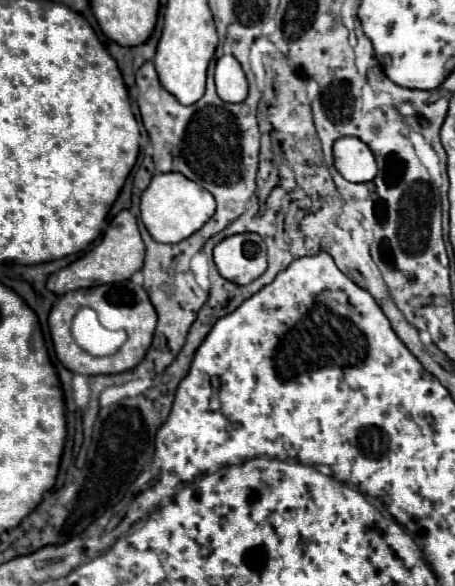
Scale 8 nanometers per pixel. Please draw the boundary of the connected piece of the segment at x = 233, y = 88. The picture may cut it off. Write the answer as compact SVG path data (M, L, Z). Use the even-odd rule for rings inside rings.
M228 53L216 61L214 81L216 81L218 97L226 103L242 103L248 95L248 83L244 71L240 63Z

